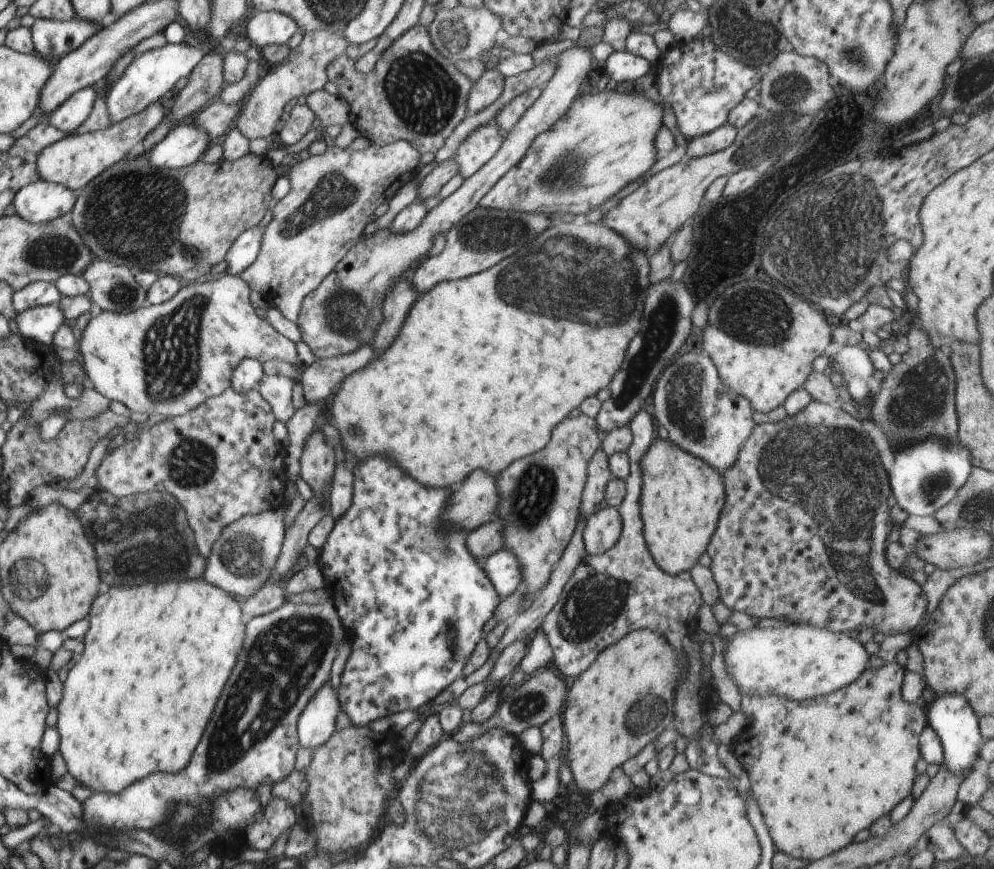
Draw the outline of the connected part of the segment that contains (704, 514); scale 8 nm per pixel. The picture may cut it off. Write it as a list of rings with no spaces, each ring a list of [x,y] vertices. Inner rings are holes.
[[[658,437],[639,460],[642,477],[640,514],[647,547],[664,572],[677,575],[689,571],[707,552],[725,505],[723,476],[669,438]]]

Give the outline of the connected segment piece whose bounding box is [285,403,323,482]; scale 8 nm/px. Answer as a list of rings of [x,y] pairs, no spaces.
[[[306,404],[305,407],[295,410],[290,420],[287,420],[288,430],[288,456],[286,455],[286,468],[288,475],[295,482],[296,477],[300,476],[301,468],[298,463],[300,460],[305,440],[309,434],[316,428],[316,422],[319,422],[322,404]]]

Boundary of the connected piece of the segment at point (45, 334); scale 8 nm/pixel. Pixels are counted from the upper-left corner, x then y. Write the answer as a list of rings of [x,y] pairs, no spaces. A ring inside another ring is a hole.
[[[54,303],[28,307],[28,310],[17,314],[15,321],[24,339],[51,344],[58,327],[67,320],[59,305]]]

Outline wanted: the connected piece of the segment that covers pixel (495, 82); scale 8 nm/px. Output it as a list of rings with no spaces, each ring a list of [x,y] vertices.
[[[485,69],[478,80],[475,80],[466,101],[468,114],[480,112],[496,102],[504,92],[507,78],[498,69]]]

